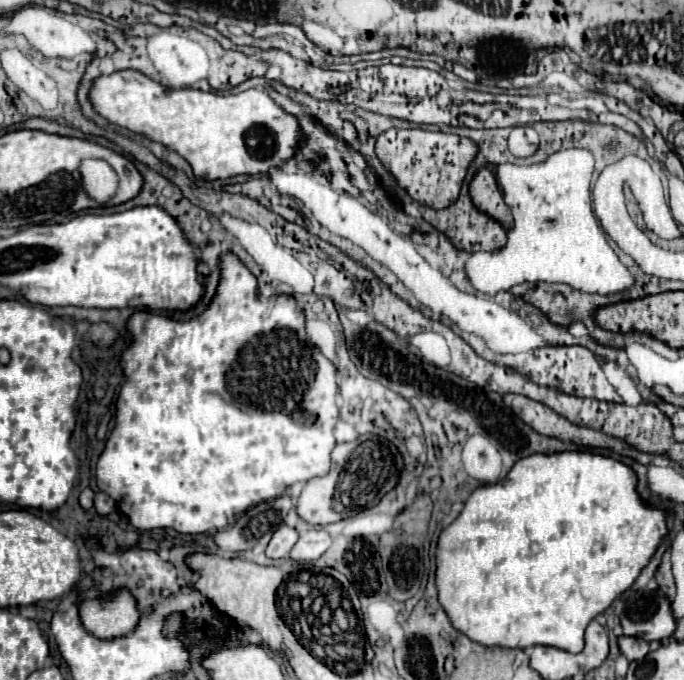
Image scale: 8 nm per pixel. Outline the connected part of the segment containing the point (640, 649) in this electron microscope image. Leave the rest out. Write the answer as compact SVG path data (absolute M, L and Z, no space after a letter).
M618 637L618 645L620 645L620 651L622 655L628 659L628 661L642 661L646 657L646 653L650 651L648 649L648 643L644 639L638 639L638 637Z

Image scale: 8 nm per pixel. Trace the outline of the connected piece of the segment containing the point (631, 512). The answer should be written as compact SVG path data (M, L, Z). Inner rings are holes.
M562 451L558 455L528 455L526 459L518 459L510 473L494 483L478 487L468 501L464 503L462 513L454 523L450 523L438 539L436 547L436 587L438 587L438 601L448 613L452 625L468 635L472 641L482 645L500 645L500 647L532 647L532 645L550 645L564 649L568 653L580 653L584 647L584 631L588 623L604 613L612 601L622 595L640 575L640 571L648 565L660 543L668 535L668 513L664 509L656 509L648 505L638 493L638 475L632 467L624 465L622 461L592 453L592 451Z

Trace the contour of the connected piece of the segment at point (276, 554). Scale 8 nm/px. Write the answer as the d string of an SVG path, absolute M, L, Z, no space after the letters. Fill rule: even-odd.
M282 525L276 529L276 533L272 535L268 547L266 547L266 555L270 559L282 559L282 557L288 557L292 547L296 545L298 541L298 531L294 527L288 527L288 525Z

